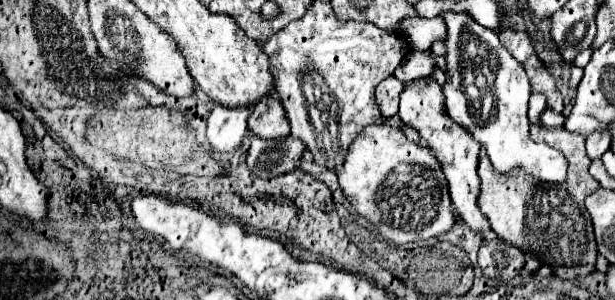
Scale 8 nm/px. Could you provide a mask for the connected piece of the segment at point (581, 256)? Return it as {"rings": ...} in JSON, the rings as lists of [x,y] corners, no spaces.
{"rings":[[[531,124],[531,138],[535,142],[549,144],[561,150],[569,162],[567,180],[561,184],[547,184],[535,178],[525,178],[525,174],[499,174],[485,150],[479,156],[479,176],[481,176],[481,194],[479,206],[481,212],[489,218],[493,232],[505,242],[517,246],[525,256],[547,264],[553,274],[561,280],[585,278],[595,270],[597,260],[597,242],[593,234],[593,224],[589,212],[583,204],[585,196],[599,188],[599,182],[589,174],[589,156],[585,152],[585,136],[571,134],[565,128],[547,130],[541,124]]]}

